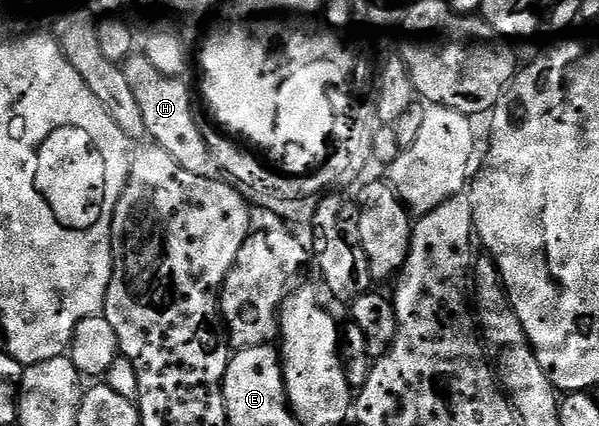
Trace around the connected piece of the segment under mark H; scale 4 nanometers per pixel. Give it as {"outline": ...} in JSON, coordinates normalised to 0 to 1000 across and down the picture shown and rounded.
{"outline":[[[237,122],[222,124],[205,148],[205,157],[210,169],[210,190],[215,192],[224,225],[230,235],[230,254],[237,263],[240,315],[254,322],[249,326],[259,340],[277,347],[277,357],[284,357],[284,366],[290,366],[290,376],[297,376],[297,385],[304,385],[304,394],[311,394],[311,404],[342,406],[349,397],[346,390],[351,390],[351,364],[344,329],[337,329],[337,310],[331,310],[331,291],[324,291],[322,237],[314,214],[316,195],[306,181],[285,183],[264,169],[264,160],[257,160],[257,150],[250,150],[250,141],[244,141],[244,131]]]}

